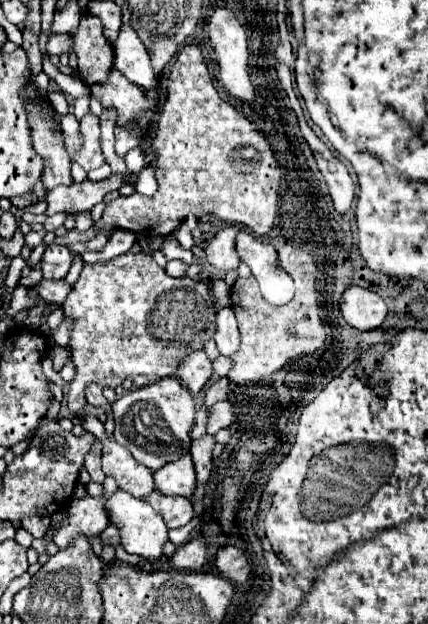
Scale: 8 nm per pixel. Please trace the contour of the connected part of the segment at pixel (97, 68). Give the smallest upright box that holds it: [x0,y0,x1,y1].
[71,16,113,86]

